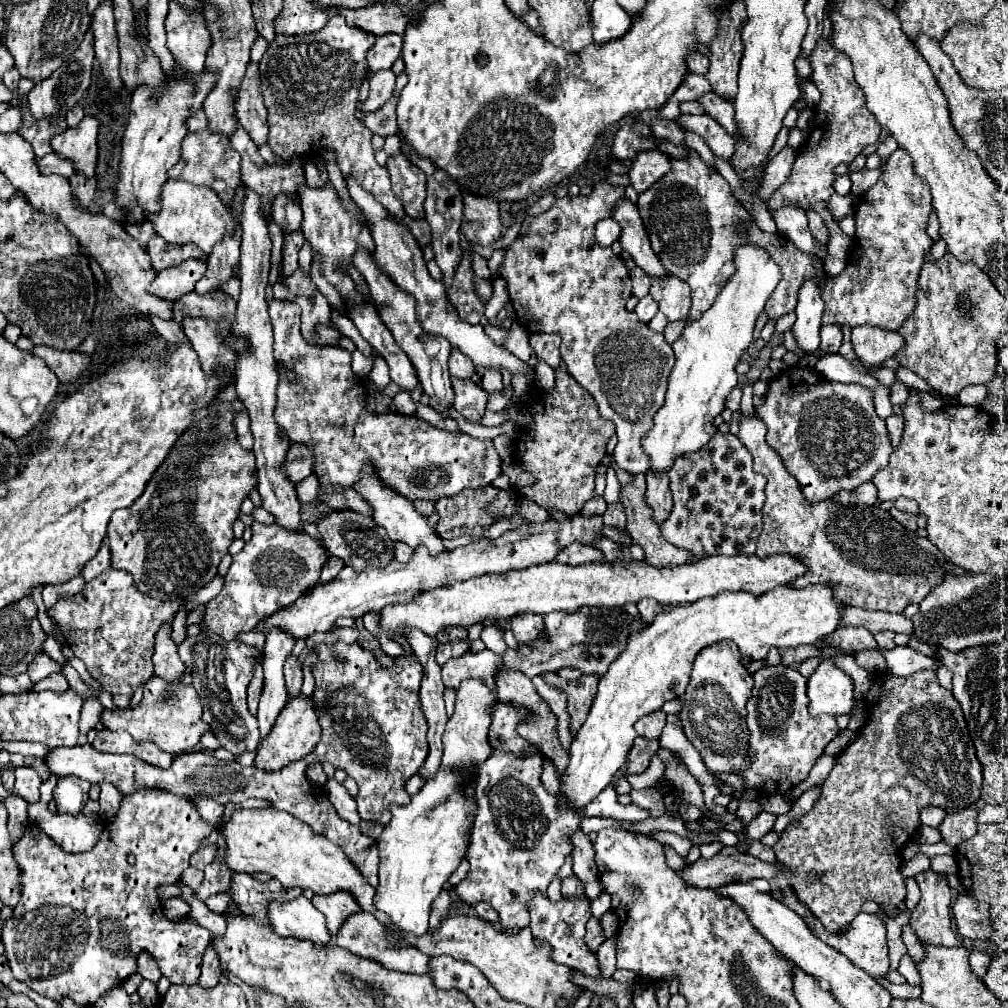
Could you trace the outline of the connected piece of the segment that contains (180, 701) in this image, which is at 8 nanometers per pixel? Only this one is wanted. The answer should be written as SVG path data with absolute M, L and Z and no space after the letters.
M152 675L152 679L144 685L144 699L136 707L104 711L102 723L112 731L128 731L136 741L152 741L168 753L192 751L200 743L202 735L210 731L210 727L202 721L202 705L194 687L180 683L172 685L170 693L166 681L158 675Z

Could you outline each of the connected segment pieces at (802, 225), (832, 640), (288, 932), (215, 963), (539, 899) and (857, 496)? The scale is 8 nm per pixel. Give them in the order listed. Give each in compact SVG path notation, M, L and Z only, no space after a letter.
M786 207L786 209L778 209L776 213L772 213L772 217L774 217L774 221L778 225L778 233L782 237L792 241L804 253L816 253L816 249L818 249L818 255L824 259L826 247L824 245L822 247L816 245L816 241L812 239L804 209Z
M838 627L834 633L826 635L824 641L828 647L848 653L856 653L860 649L878 649L874 635L862 627Z
M304 895L286 903L270 903L268 923L282 937L312 941L316 947L328 947L332 943L322 913Z
M208 945L206 953L204 953L204 961L202 961L202 971L200 971L200 977L198 977L198 985L204 985L204 989L212 989L214 985L218 985L220 977L222 977L222 969L220 969L218 955Z
M532 893L532 899L530 899L528 907L530 907L532 935L540 937L540 939L546 939L552 945L552 949L554 949L552 959L554 961L574 967L576 971L586 971L588 977L596 977L596 979L602 977L602 971L598 967L598 957L596 957L596 953L592 953L586 947L586 941L584 941L586 921L592 917L588 897L572 895L572 897L562 897L560 901L550 901L550 897L544 895L544 893Z
M866 481L866 485L860 485L854 491L838 493L836 501L840 505L866 505L866 507L872 507L874 501L876 501L876 485L872 481Z

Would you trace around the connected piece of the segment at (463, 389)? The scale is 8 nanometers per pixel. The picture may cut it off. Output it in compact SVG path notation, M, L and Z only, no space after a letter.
M452 377L452 387L454 387L454 407L460 411L462 417L466 417L466 421L470 423L480 423L484 411L486 411L486 399L488 393L484 389L480 389L478 385L474 385L470 379L460 381Z

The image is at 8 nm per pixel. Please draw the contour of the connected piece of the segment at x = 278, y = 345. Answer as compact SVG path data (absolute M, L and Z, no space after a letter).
M274 297L268 299L270 305L270 321L274 327L274 357L278 363L284 363L296 371L296 383L290 383L286 377L280 375L278 383L278 403L276 403L276 423L282 427L282 431L288 435L290 441L302 441L308 443L316 453L314 471L320 477L320 487L328 485L342 485L352 487L364 465L372 463L378 477L386 481L388 487L394 487L410 501L414 499L430 499L436 501L440 497L456 495L466 487L486 487L490 485L500 473L502 459L496 453L492 441L474 439L468 433L462 431L444 431L434 429L426 421L414 417L414 415L398 415L397 412L390 415L376 415L368 413L364 409L367 394L369 391L362 385L358 377L354 377L350 369L350 353L342 347L332 345L308 345L304 343L300 335L300 309L294 303L276 301Z

